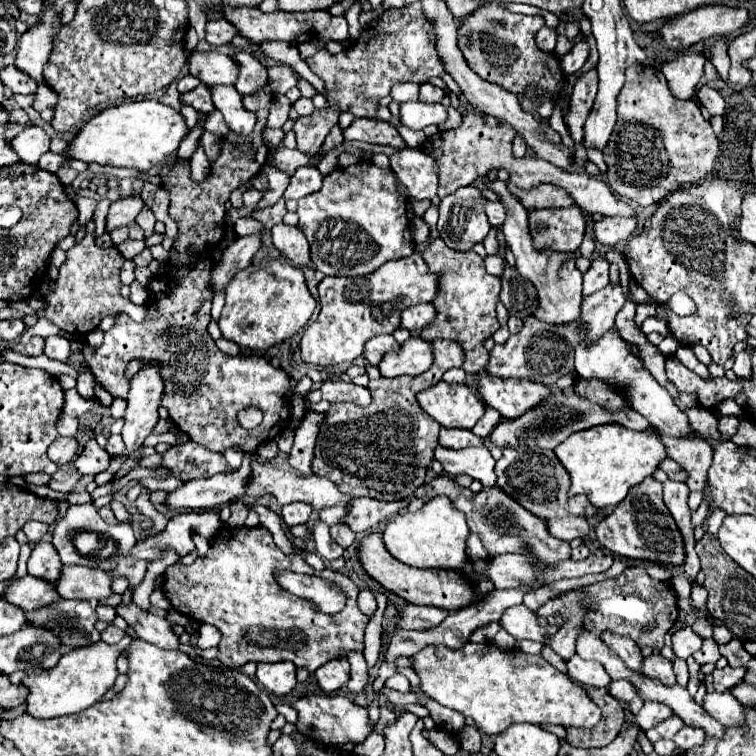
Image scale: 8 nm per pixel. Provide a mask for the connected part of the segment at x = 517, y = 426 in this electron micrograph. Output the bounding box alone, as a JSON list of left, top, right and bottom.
[491,391,651,449]

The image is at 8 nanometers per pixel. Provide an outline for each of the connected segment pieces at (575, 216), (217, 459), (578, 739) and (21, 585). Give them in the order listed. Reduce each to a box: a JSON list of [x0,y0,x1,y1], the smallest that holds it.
[[529,205,585,251],[163,441,231,479],[567,687,625,747],[5,575,61,611]]

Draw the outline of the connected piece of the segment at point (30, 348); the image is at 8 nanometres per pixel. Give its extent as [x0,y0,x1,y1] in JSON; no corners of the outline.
[25,337,45,357]

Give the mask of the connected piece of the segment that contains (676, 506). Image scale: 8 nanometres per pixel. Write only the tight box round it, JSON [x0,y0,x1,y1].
[663,481,699,569]

